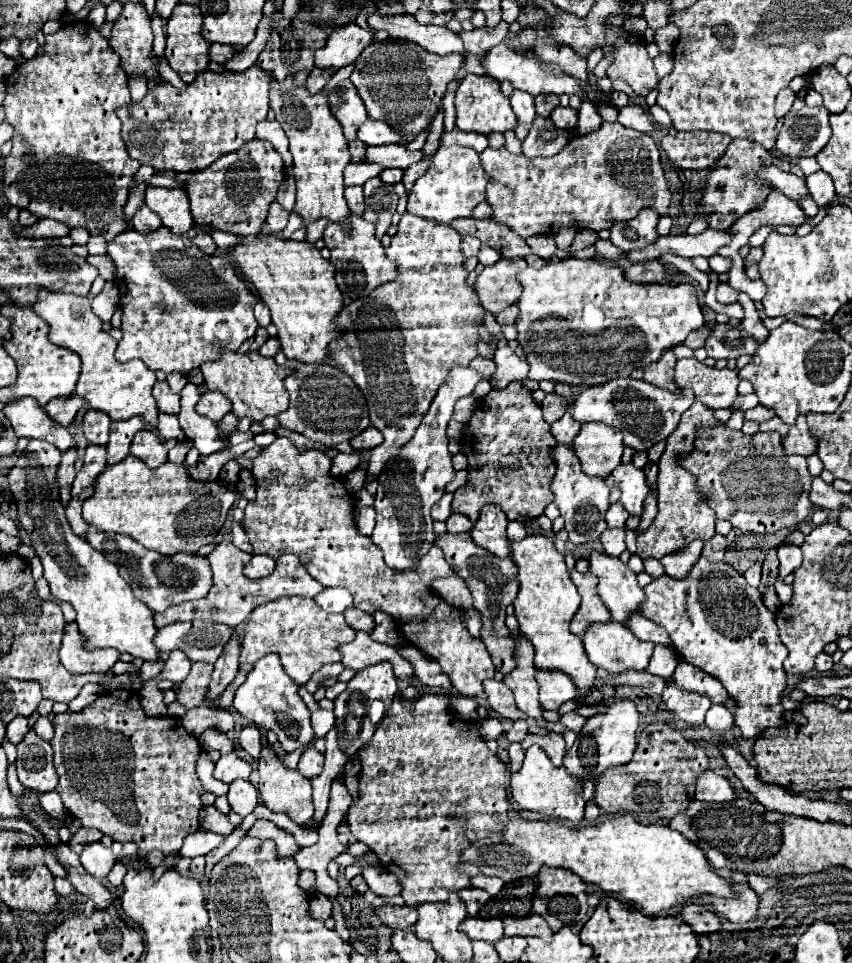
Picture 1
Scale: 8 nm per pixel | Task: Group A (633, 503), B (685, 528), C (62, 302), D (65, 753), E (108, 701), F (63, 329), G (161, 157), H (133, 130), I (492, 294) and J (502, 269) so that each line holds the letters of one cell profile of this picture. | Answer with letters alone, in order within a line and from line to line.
A
B
C F
D E
G H
I J

